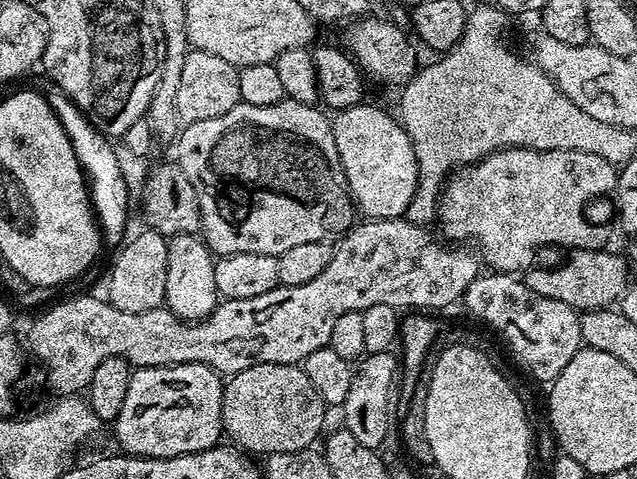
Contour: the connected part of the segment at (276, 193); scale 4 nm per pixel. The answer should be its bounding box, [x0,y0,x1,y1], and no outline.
[176,100,358,256]

